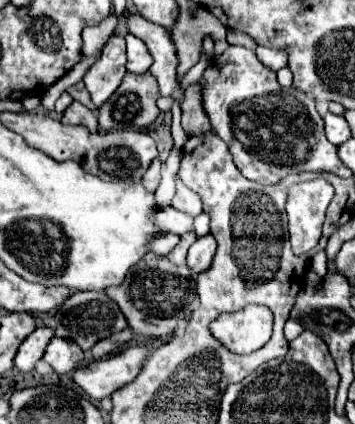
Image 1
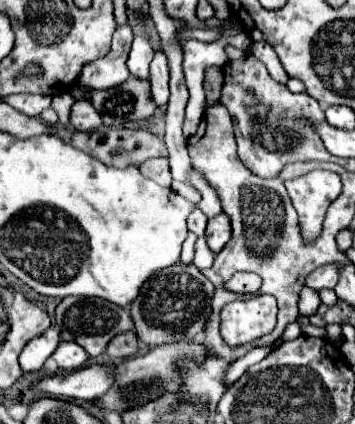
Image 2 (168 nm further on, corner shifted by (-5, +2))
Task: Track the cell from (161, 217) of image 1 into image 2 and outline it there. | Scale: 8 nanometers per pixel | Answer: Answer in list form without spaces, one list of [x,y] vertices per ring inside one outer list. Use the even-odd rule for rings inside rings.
[[[197,208],[197,218],[187,218],[187,226],[195,236],[203,238],[205,236],[205,226],[207,226],[207,216]]]

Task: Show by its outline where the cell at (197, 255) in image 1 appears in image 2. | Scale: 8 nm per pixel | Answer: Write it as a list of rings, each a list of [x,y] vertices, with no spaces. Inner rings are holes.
[[[225,212],[217,214],[207,224],[207,244],[213,252],[219,252],[231,238],[231,220]]]

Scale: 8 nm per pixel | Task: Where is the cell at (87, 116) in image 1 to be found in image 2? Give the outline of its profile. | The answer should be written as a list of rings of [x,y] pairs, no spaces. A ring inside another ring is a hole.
[[[81,100],[75,102],[71,108],[71,126],[75,130],[97,130],[101,126],[101,116],[97,114],[97,110],[91,106],[91,102]]]

